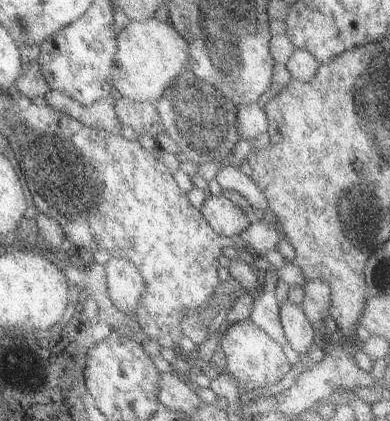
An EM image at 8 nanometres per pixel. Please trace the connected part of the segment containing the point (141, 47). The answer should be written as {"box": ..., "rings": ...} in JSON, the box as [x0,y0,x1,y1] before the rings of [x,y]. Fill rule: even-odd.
{"box":[111,16,187,102],"rings":[[[155,16],[151,19],[132,20],[117,33],[115,39],[117,39],[117,49],[115,49],[113,67],[111,67],[111,85],[123,97],[129,97],[131,101],[137,102],[137,99],[141,99],[141,102],[147,102],[147,99],[159,99],[159,95],[175,81],[175,77],[187,65],[187,43],[185,43],[185,39],[173,29],[171,24],[163,23]]]}

